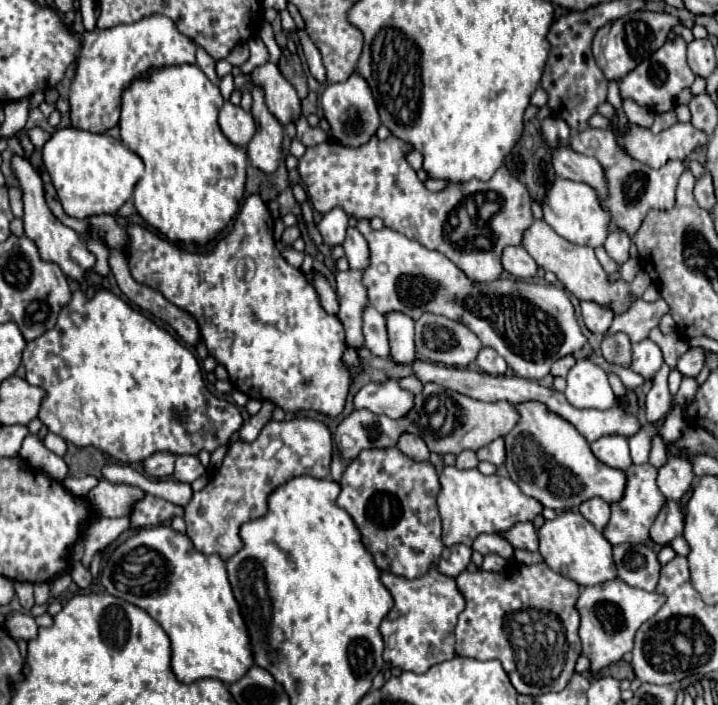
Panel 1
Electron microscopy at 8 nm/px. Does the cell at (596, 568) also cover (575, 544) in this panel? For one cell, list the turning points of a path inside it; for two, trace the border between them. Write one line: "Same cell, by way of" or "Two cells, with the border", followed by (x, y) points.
Same cell, by way of (582, 560)

